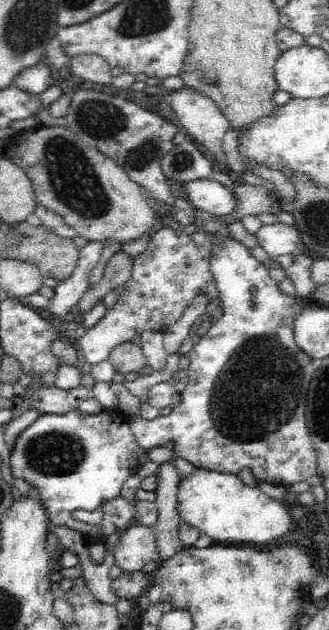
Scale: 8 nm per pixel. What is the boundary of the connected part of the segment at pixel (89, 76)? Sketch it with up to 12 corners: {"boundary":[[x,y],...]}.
{"boundary":[[98,54],[71,57],[69,70],[87,82],[112,84],[112,67]]}

